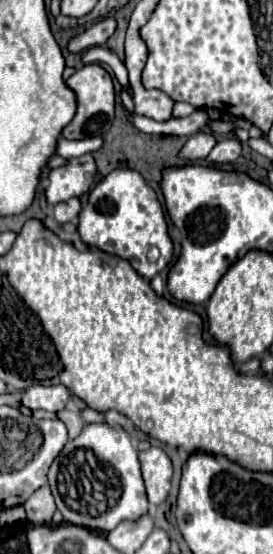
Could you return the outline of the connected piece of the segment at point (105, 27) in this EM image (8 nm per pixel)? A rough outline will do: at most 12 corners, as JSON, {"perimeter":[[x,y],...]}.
{"perimeter":[[114,18],[92,24],[68,42],[68,50],[82,54],[102,46],[116,30]]}

